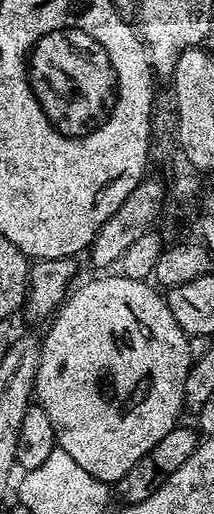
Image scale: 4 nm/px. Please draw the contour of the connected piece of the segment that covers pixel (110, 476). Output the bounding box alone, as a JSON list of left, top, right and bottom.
[33,272,193,484]

